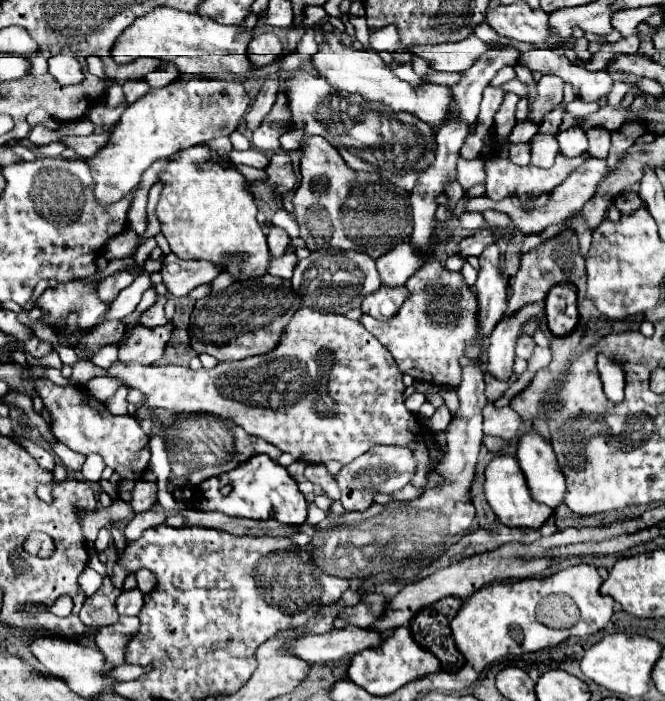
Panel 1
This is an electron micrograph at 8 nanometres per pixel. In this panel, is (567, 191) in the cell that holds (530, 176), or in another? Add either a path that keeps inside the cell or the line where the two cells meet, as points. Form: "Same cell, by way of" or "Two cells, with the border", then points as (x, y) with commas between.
Two cells, with the border (550, 193), (558, 184), (564, 182), (578, 166), (581, 166), (588, 156)

